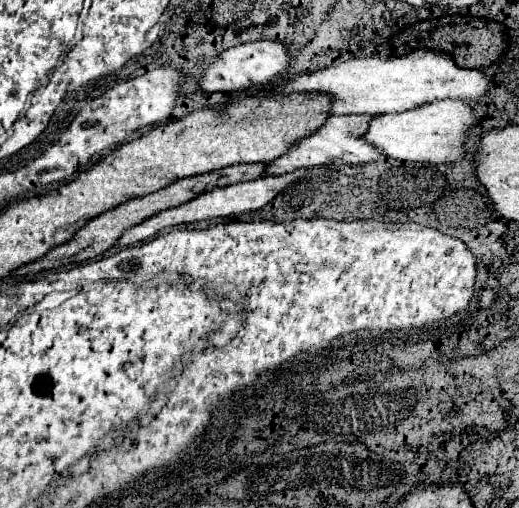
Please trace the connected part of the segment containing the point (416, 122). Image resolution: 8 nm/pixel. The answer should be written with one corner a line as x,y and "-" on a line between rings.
441,100
429,102
425,106
417,106
417,110
405,110
401,114
375,114
363,138
373,144
381,154
395,160
415,160
415,162
431,162
445,164
463,160
463,140
465,130
475,124
473,110
459,100

